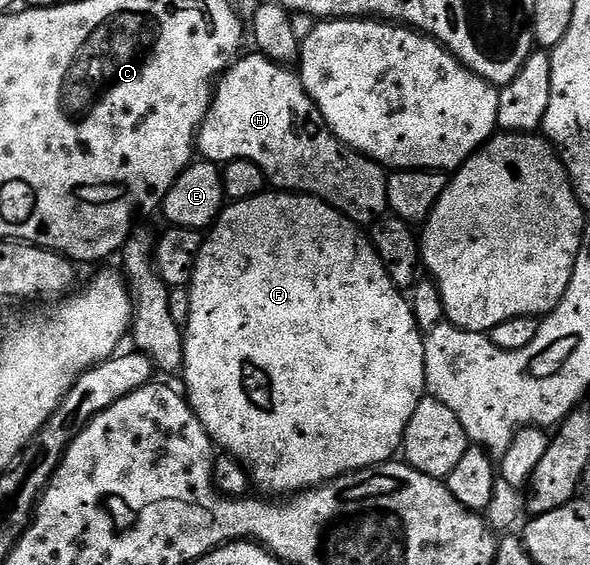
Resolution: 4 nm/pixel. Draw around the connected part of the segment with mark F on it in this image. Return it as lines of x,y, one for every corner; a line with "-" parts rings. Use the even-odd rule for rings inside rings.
267,191
247,201
227,204
202,242
194,277
188,286
191,311
184,324
180,380
186,384
184,396
210,440
219,450
241,463
251,482
266,492
263,494
297,495
327,481
335,481
346,473
387,464
393,458
390,456
401,450
408,423
423,397
427,396
423,330
418,330
418,321
409,303
402,298
405,297
403,290
388,279
388,271
384,271
384,263
380,263
369,236
365,232
358,233
358,229
350,218
319,197
297,191

